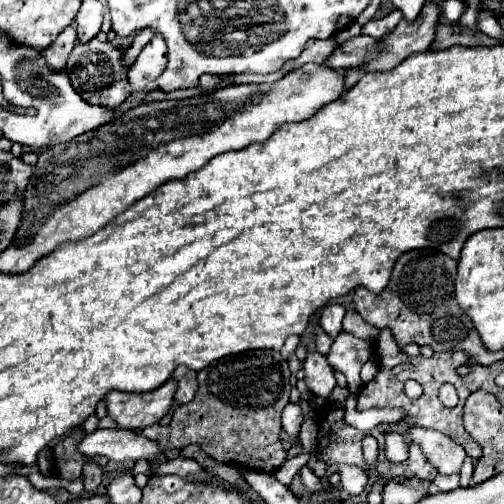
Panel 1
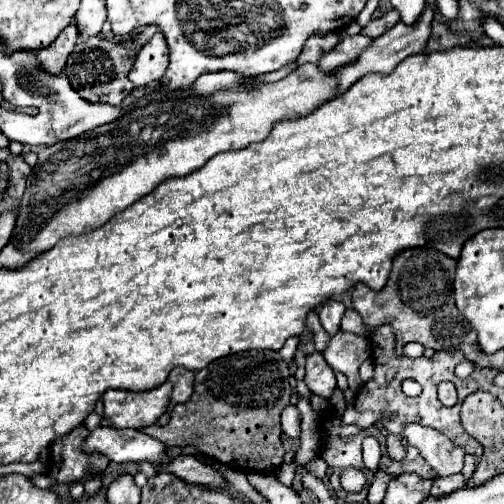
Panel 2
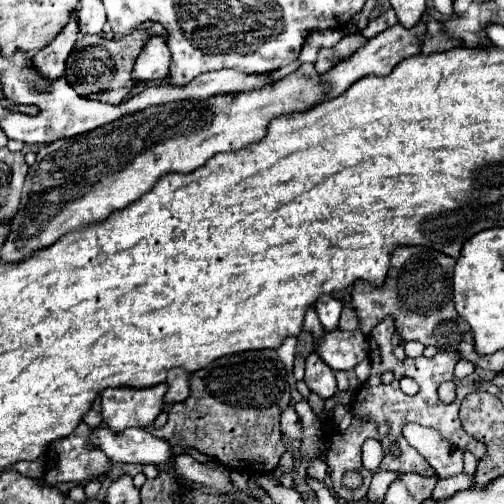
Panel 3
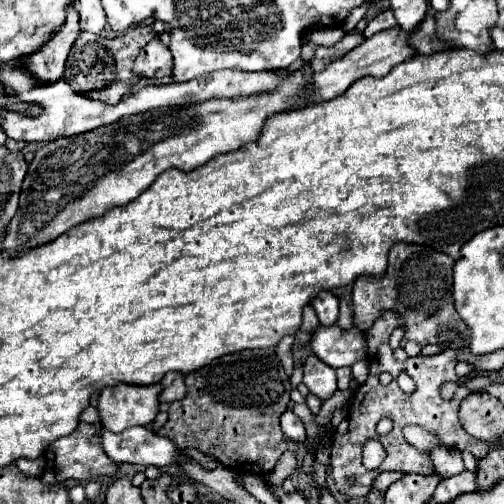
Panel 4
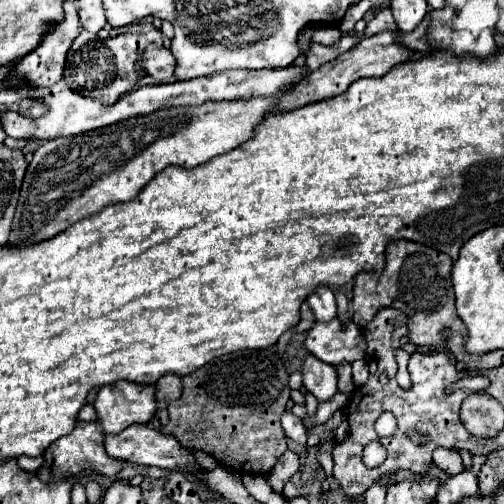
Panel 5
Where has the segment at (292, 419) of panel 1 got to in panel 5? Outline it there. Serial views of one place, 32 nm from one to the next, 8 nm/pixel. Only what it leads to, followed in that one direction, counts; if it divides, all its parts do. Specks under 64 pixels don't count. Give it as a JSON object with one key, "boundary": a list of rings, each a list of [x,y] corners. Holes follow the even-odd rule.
{"boundary":[[[286,410],[284,416],[282,416],[282,428],[284,428],[284,432],[286,432],[288,438],[292,438],[300,446],[306,446],[306,436],[308,434],[306,434],[302,418],[298,418],[290,410]]]}

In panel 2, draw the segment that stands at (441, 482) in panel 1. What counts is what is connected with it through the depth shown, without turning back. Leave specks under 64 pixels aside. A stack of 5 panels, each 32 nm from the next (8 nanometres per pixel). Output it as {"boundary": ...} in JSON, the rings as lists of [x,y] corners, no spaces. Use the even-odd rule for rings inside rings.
{"boundary":[[[452,474],[452,476],[436,476],[434,478],[434,486],[430,490],[430,494],[450,494],[458,488],[464,488],[462,482],[462,474]]]}

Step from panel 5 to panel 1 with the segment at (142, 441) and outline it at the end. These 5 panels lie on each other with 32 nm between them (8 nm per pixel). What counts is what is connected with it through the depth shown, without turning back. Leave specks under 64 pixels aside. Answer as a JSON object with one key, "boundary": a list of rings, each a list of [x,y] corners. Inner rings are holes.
{"boundary":[[[118,428],[94,430],[92,434],[86,434],[80,442],[80,452],[84,452],[84,456],[88,458],[94,458],[98,454],[116,462],[124,462],[138,458],[154,458],[156,454],[160,454],[160,446],[132,430]]]}

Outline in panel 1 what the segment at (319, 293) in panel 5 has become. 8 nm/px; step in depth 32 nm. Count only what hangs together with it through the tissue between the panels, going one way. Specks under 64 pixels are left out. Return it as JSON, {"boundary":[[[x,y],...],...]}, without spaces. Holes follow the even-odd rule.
{"boundary":[[[330,304],[320,312],[320,326],[330,338],[338,336],[342,332],[342,318],[344,318],[344,306]]]}

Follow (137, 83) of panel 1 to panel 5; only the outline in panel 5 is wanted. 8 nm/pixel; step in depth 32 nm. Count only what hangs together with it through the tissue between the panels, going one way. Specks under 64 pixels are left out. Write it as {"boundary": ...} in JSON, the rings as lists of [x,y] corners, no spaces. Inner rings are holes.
{"boundary":[[[150,44],[150,48],[144,50],[144,56],[140,56],[140,70],[144,70],[148,76],[154,76],[156,80],[170,82],[174,78],[174,68],[176,60],[164,46]]]}

